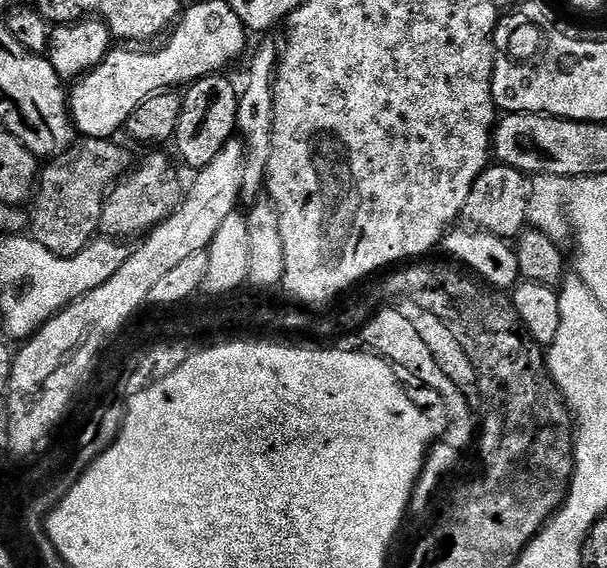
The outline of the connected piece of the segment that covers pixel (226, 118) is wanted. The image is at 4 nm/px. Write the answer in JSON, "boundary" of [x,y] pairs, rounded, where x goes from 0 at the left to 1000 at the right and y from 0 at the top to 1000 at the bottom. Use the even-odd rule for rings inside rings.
{"boundary":[[[357,130],[336,134],[331,141],[308,150],[301,164],[300,201],[293,208],[287,255],[297,275],[316,294],[316,299],[338,296],[359,273],[359,264],[372,257],[376,246],[390,238],[389,210],[392,208],[392,155],[374,141],[374,132]]]}

